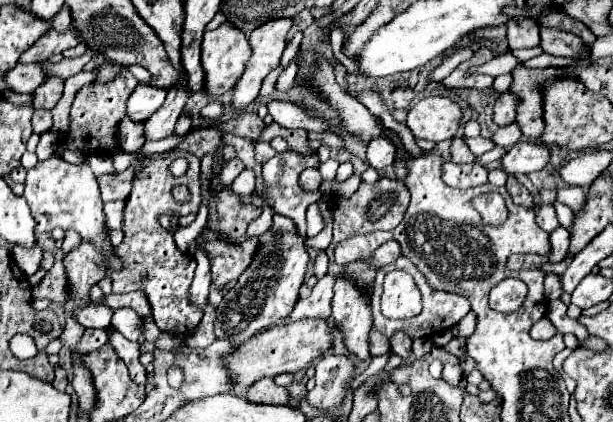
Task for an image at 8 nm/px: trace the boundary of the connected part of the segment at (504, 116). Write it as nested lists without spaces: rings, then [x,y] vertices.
[[[504,91],[494,105],[494,121],[500,127],[510,125],[516,119],[516,105],[518,105],[518,97],[512,91]]]

